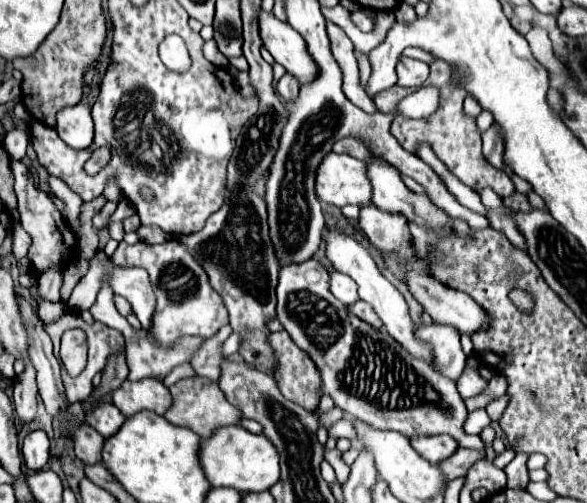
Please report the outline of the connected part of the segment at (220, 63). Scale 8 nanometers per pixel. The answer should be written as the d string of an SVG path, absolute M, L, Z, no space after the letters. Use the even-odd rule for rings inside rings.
M214 39L208 40L203 45L203 53L205 58L217 67L227 68L228 59L219 51Z

